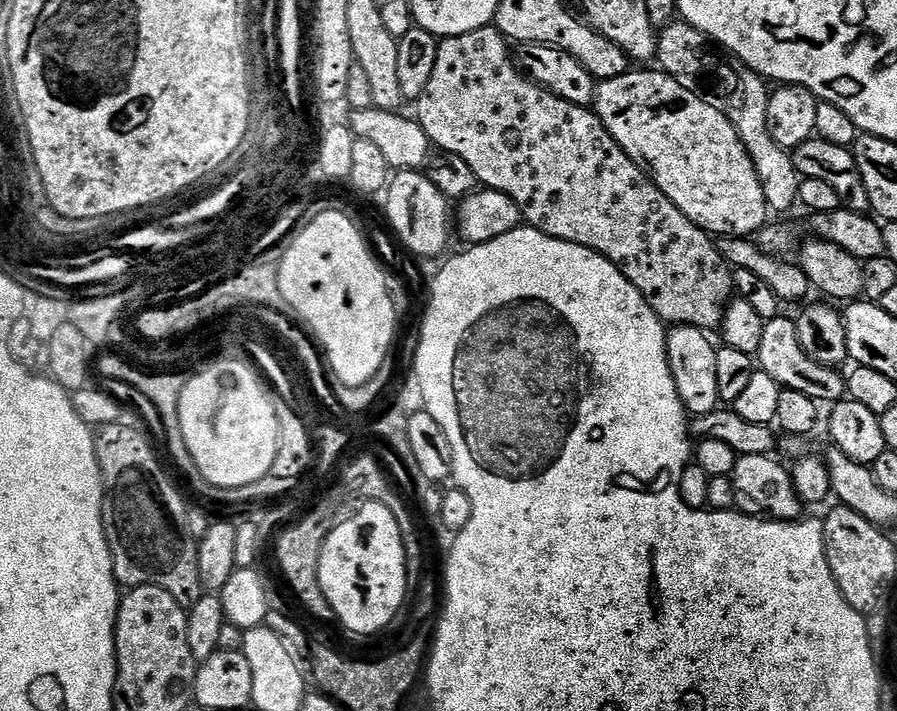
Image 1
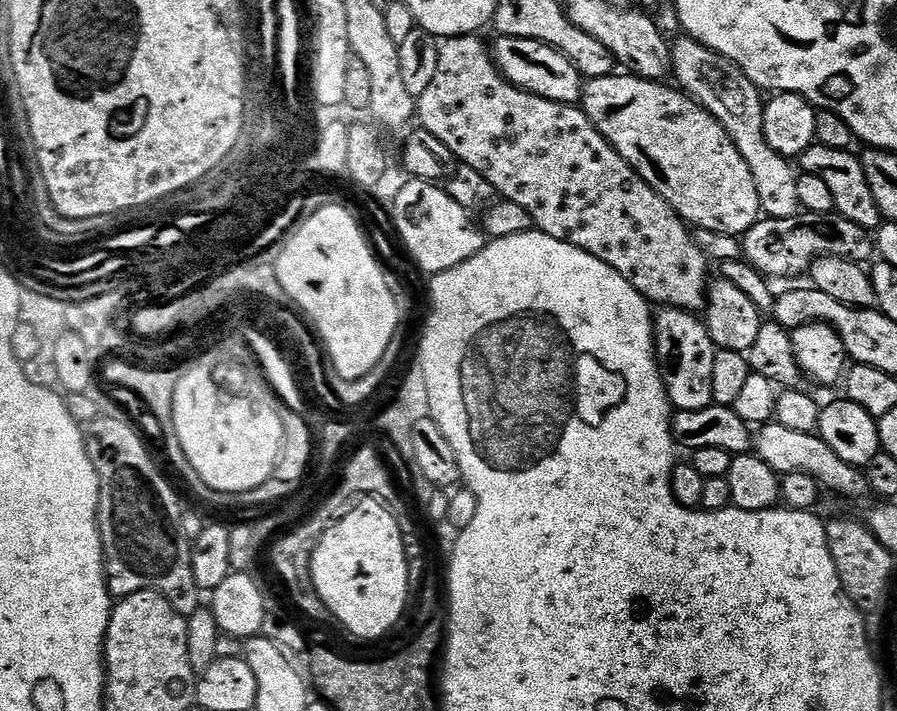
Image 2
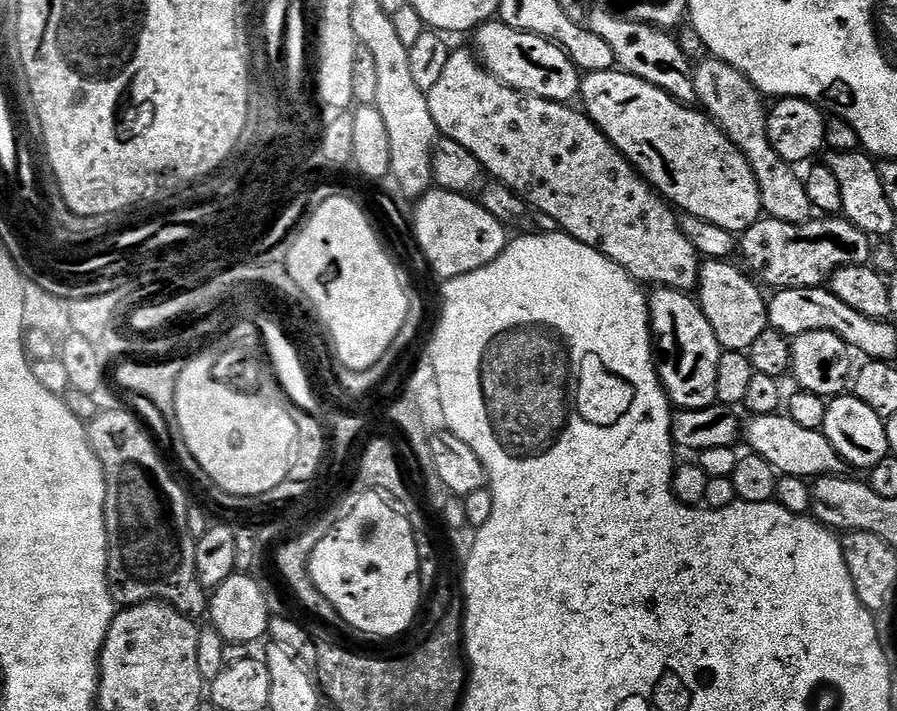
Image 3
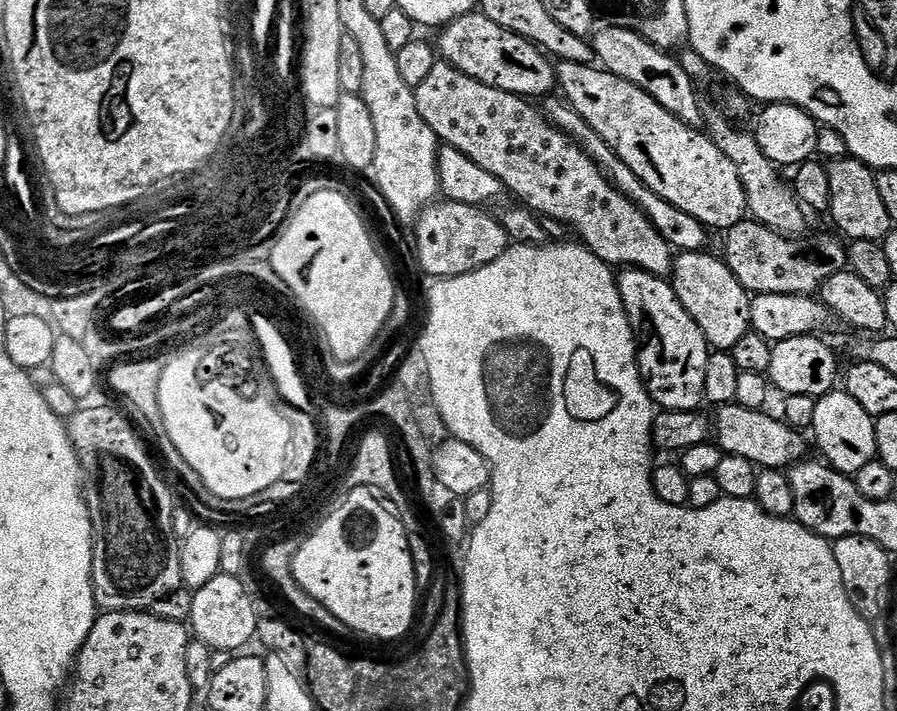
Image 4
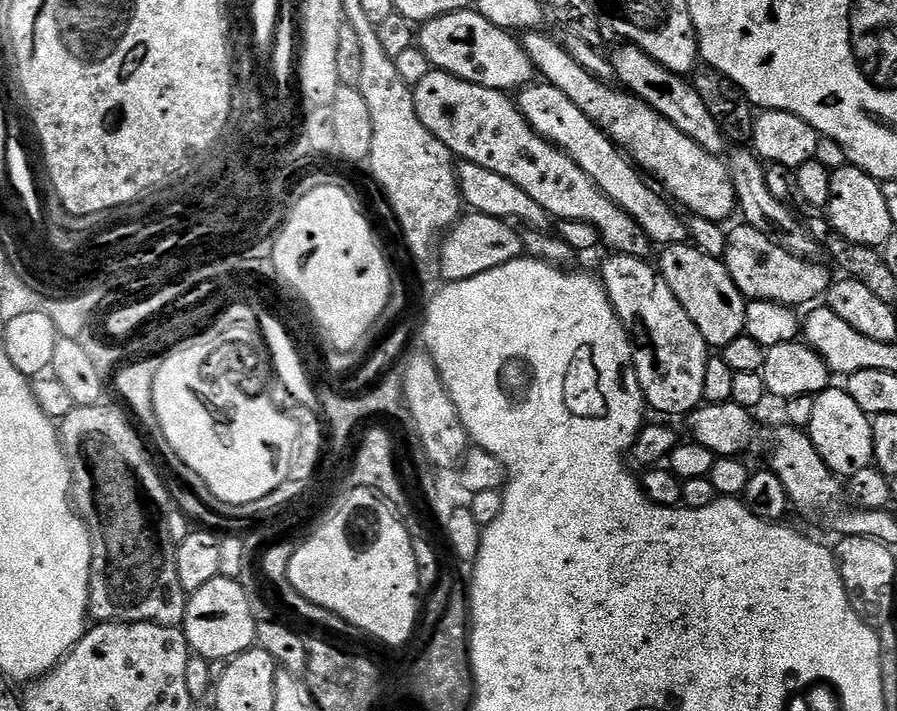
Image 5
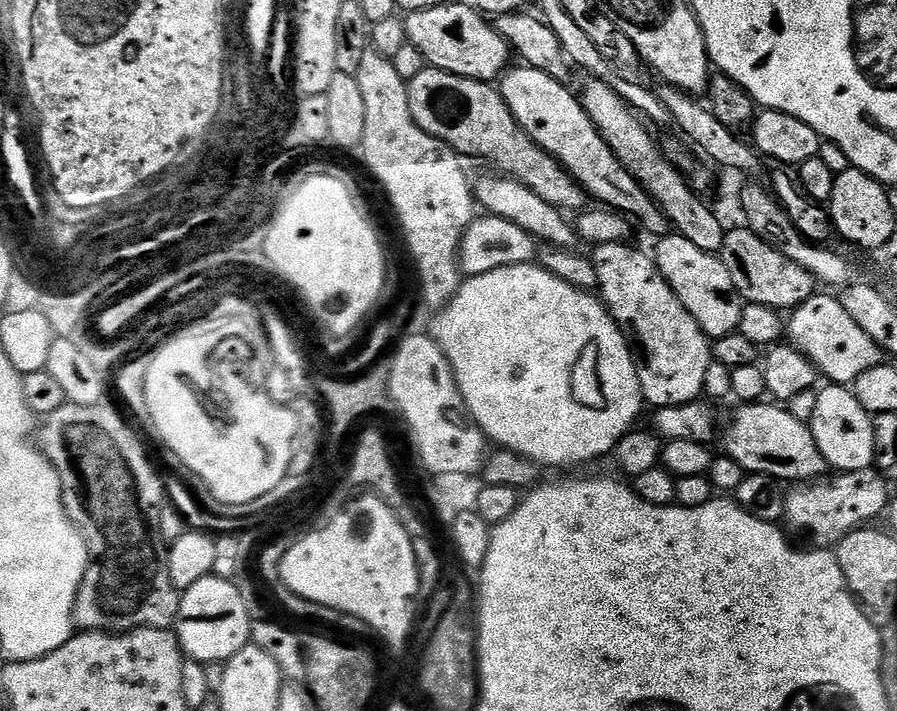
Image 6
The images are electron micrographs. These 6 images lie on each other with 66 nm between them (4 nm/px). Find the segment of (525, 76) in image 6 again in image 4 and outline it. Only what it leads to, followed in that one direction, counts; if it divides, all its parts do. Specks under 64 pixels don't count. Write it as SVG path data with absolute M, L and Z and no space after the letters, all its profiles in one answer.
M552 98L547 101L547 103L549 102L548 108L546 107L547 119L551 120L567 136L571 136L587 152L589 158L592 159L592 163L596 164L600 168L600 171L612 181L613 186L623 196L627 196L628 199L633 200L648 215L648 220L654 226L654 230L658 230L658 234L662 234L662 238L666 238L668 247L680 252L705 251L706 245L704 243L707 242L708 236L710 236L709 229L705 228L702 222L698 222L698 218L690 218L690 214L686 214L682 210L670 206L661 196L654 194L630 170L630 166L626 166L626 162L622 162L622 158L618 158L615 150L572 109L571 104L560 98L557 98L557 100L554 99Z

